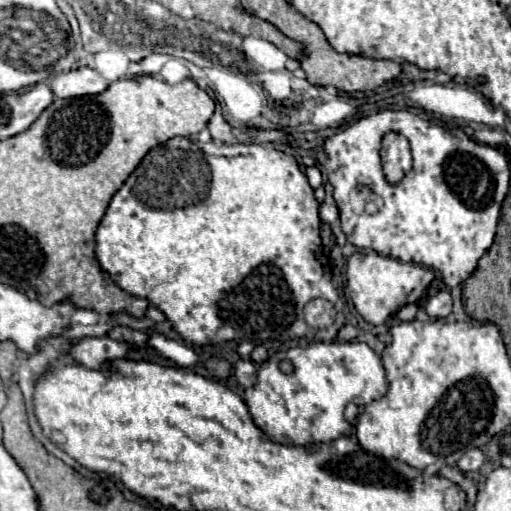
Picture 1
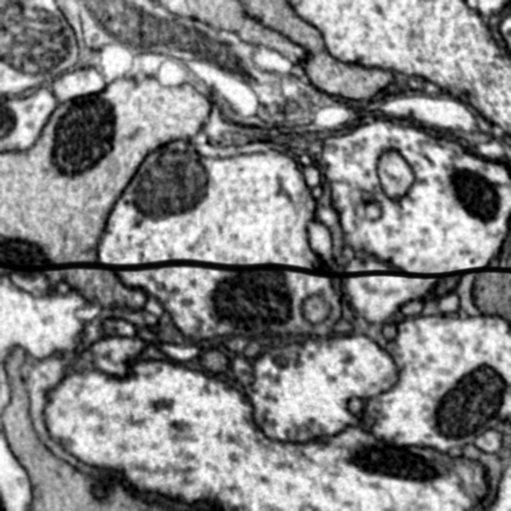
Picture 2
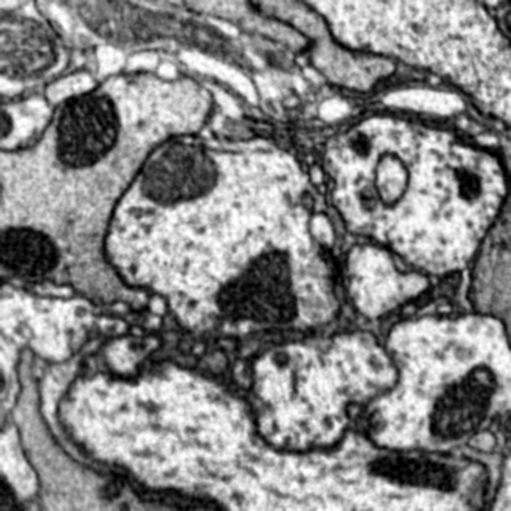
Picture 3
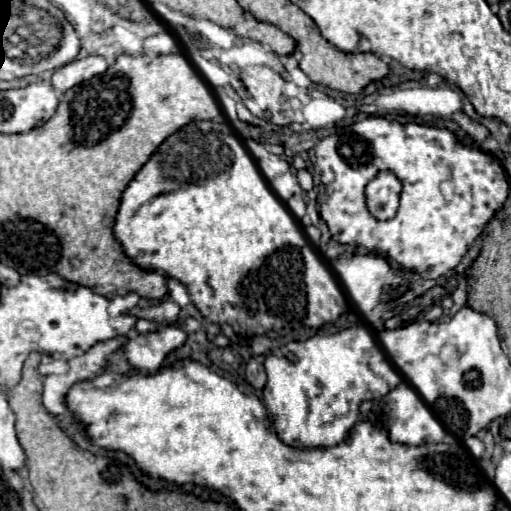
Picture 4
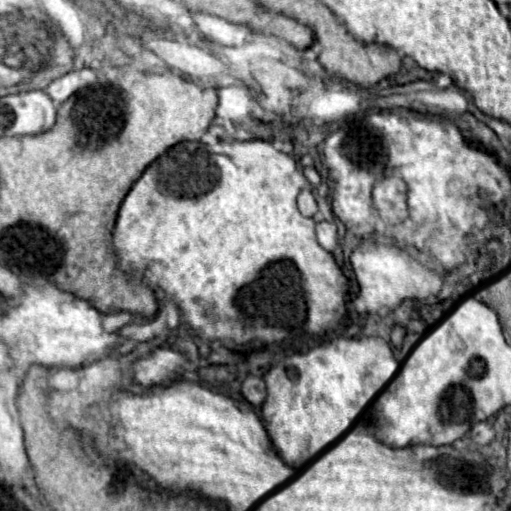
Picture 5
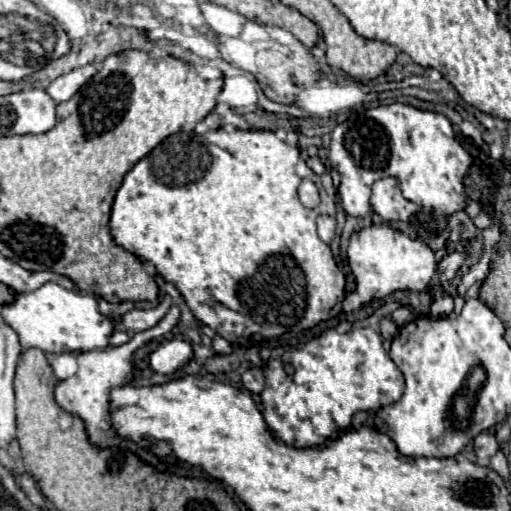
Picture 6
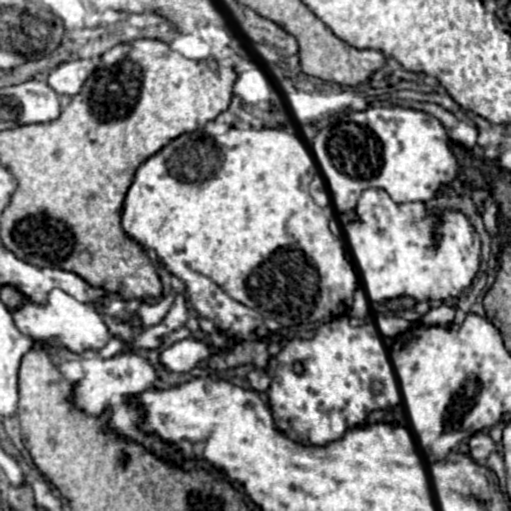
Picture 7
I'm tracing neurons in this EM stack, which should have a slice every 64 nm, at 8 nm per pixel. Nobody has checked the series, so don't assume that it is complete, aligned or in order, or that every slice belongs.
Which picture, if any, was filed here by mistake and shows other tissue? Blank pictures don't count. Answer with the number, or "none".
none

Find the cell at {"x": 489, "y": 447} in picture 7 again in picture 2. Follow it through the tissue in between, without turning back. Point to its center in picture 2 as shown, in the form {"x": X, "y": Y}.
{"x": 491, "y": 442}

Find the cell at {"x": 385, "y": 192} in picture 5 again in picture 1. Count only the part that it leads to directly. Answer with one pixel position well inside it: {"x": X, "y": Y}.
{"x": 396, "y": 155}

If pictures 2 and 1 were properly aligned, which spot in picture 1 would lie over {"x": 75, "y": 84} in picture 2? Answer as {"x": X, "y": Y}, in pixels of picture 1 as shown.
{"x": 71, "y": 81}

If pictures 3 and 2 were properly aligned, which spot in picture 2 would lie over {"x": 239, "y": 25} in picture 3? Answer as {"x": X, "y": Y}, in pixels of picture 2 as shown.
{"x": 239, "y": 33}

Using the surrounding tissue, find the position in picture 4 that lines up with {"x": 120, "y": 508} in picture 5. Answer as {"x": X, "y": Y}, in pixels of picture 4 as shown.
{"x": 118, "y": 493}

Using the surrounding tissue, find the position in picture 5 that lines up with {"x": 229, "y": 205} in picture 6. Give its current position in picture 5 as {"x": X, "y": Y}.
{"x": 236, "y": 216}

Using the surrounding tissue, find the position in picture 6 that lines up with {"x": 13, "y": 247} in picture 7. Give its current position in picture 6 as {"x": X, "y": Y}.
{"x": 6, "y": 248}

